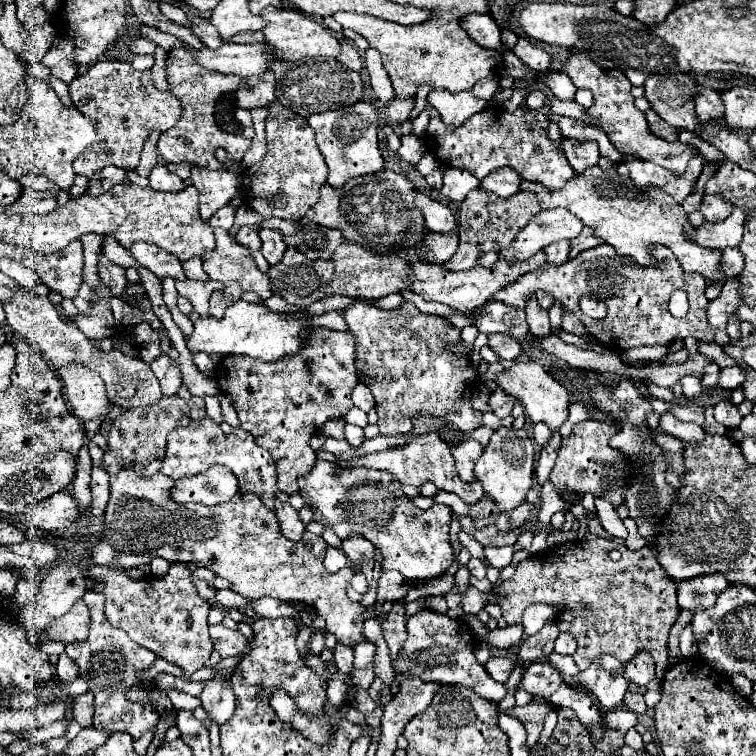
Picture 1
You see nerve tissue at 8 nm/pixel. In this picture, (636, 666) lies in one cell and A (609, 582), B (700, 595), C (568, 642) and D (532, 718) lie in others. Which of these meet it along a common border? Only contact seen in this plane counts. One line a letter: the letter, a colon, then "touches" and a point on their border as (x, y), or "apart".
A: touches (650, 653)
B: apart
C: apart
D: apart

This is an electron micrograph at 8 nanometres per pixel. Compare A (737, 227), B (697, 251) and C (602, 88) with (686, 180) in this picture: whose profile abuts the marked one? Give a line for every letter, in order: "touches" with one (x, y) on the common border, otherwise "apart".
A: apart
B: touches (669, 194)
C: touches (672, 170)

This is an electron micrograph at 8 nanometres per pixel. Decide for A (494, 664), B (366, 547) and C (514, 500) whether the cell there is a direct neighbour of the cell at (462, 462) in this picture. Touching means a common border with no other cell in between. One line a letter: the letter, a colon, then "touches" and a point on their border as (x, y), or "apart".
A: apart
B: apart
C: touches (475, 462)

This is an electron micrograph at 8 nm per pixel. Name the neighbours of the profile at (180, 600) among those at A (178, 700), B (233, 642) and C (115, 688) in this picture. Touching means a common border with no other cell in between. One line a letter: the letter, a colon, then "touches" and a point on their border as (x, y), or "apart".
A: apart
B: touches (209, 637)
C: touches (123, 629)

